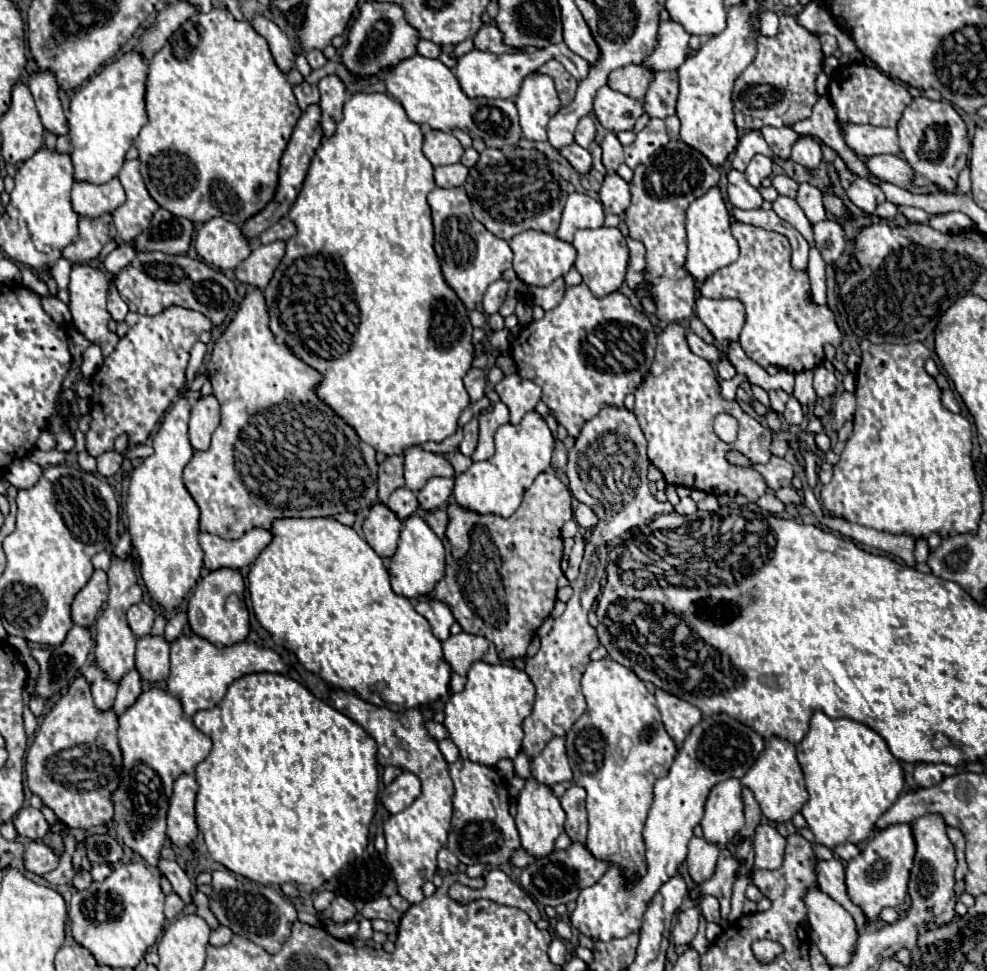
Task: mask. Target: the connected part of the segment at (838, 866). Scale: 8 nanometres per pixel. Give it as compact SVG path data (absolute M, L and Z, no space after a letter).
M819 860L817 862L817 880L819 880L819 888L825 890L825 894L829 894L835 902L839 902L853 916L859 930L863 930L869 924L863 910L859 906L855 906L847 896L845 868L843 868L843 864L839 860L829 860L829 862Z

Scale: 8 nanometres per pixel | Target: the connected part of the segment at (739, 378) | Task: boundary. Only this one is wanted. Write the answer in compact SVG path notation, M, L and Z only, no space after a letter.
M735 374L735 378L731 380L721 380L719 386L721 386L721 394L727 398L727 400L735 400L735 392L739 388L739 384L743 384L747 378L743 374Z

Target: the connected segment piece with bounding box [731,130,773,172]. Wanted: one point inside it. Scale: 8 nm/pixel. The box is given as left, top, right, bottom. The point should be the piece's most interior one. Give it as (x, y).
(752, 143)

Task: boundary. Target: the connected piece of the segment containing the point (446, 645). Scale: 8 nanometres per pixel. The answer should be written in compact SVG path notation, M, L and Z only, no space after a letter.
M467 632L449 636L443 642L443 652L445 652L445 660L449 662L451 670L459 676L465 676L473 662L489 662L489 664L501 662L495 652L493 642L489 642L483 636L475 636Z

